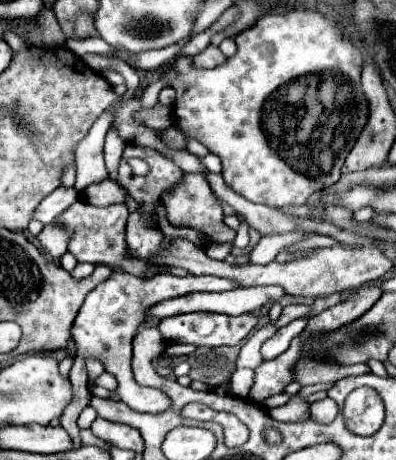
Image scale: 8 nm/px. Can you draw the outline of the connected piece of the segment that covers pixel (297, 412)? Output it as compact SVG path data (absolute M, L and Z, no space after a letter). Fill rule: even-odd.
M293 395L287 405L277 407L277 409L269 409L267 413L277 421L293 423L293 421L303 421L305 417L309 417L309 405L299 395Z

